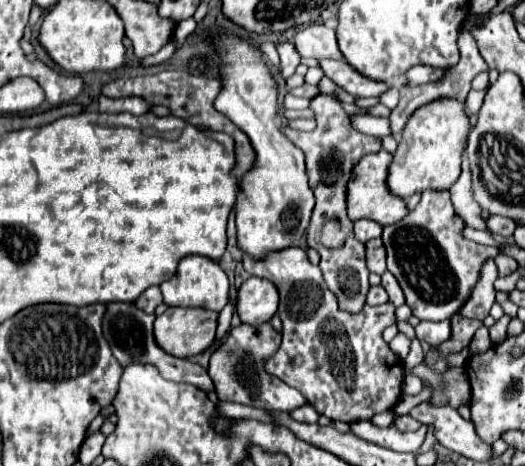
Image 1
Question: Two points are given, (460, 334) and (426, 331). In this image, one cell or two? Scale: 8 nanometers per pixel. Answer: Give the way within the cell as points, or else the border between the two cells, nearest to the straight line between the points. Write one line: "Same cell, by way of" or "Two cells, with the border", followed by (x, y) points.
Two cells, with the border (434, 347), (440, 346), (443, 342), (449, 341), (449, 338), (451, 337), (450, 319)

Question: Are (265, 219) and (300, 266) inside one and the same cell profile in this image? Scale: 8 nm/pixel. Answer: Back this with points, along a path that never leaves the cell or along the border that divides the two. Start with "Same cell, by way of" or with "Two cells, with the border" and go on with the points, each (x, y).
Two cells, with the border (244, 253), (250, 255), (250, 257), (261, 259), (264, 258), (268, 253), (276, 253), (276, 251), (281, 251), (285, 248), (294, 245), (299, 245)

